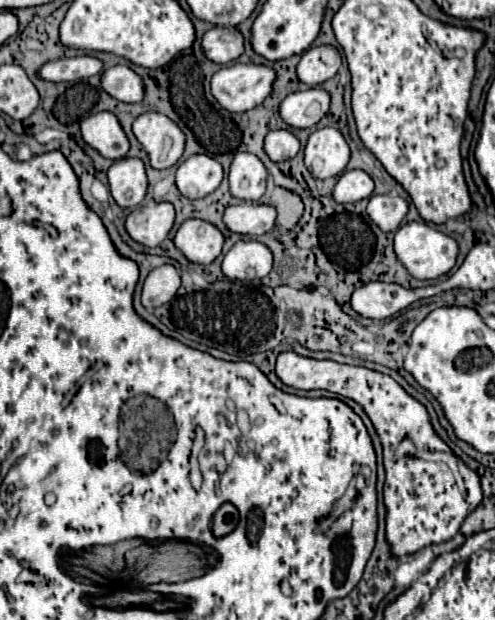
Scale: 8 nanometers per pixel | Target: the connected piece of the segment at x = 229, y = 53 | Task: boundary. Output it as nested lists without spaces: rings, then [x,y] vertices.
[[[212,27],[202,37],[202,51],[210,61],[226,65],[242,55],[242,35],[234,27]]]

